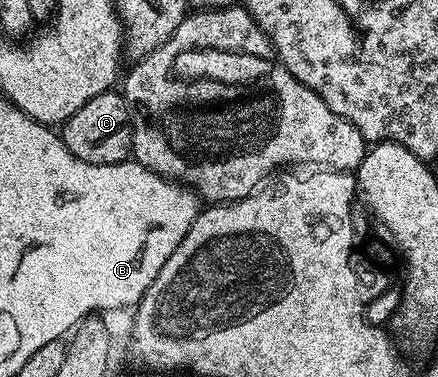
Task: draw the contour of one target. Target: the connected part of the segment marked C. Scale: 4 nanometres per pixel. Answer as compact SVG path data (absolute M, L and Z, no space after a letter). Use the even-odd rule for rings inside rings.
M110 89L101 96L93 96L89 104L81 104L81 108L77 108L77 112L62 123L61 137L65 148L69 148L77 160L85 160L89 164L117 164L132 157L134 131L133 115L122 93Z

